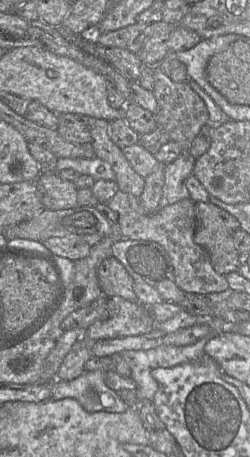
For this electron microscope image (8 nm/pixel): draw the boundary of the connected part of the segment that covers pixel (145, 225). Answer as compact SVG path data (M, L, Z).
M119 190L107 202L107 206L119 216L118 224L122 238L153 241L166 250L173 266L175 282L185 293L207 295L229 288L226 277L214 270L207 251L194 242L197 220L195 202L191 199L184 199L157 209L152 214L145 214L136 196Z

